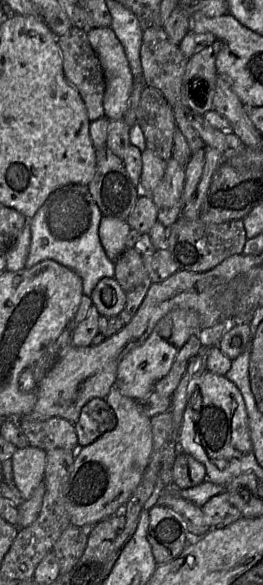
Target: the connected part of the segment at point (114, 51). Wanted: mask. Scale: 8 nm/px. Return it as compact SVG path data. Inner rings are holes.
M110 27L88 29L87 37L103 70L104 116L109 120L122 119L133 89L133 74L124 48Z

